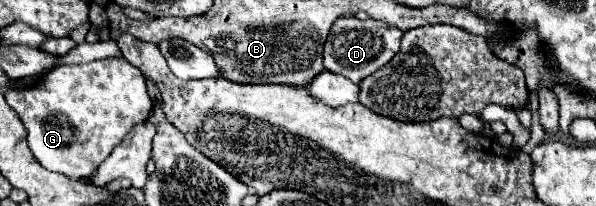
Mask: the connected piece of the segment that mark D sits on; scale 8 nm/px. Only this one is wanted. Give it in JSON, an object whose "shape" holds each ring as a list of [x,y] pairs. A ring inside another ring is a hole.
{"shape":[[[343,16],[343,18],[335,20],[335,24],[331,26],[329,36],[325,40],[325,50],[323,50],[325,68],[335,74],[347,76],[351,82],[359,84],[363,78],[371,76],[381,66],[385,66],[399,52],[401,36],[403,36],[403,32],[399,28],[379,24],[373,18],[359,20],[355,16]]]}

